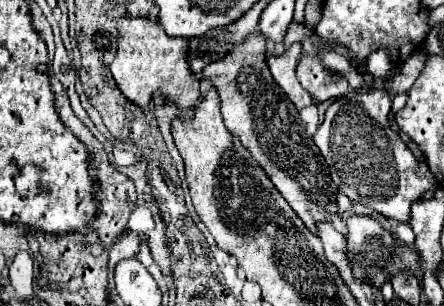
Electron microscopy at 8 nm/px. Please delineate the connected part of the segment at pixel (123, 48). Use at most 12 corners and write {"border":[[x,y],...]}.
{"border":[[148,18],[116,20],[110,72],[142,110],[156,90],[180,110],[200,98],[188,38]]}

